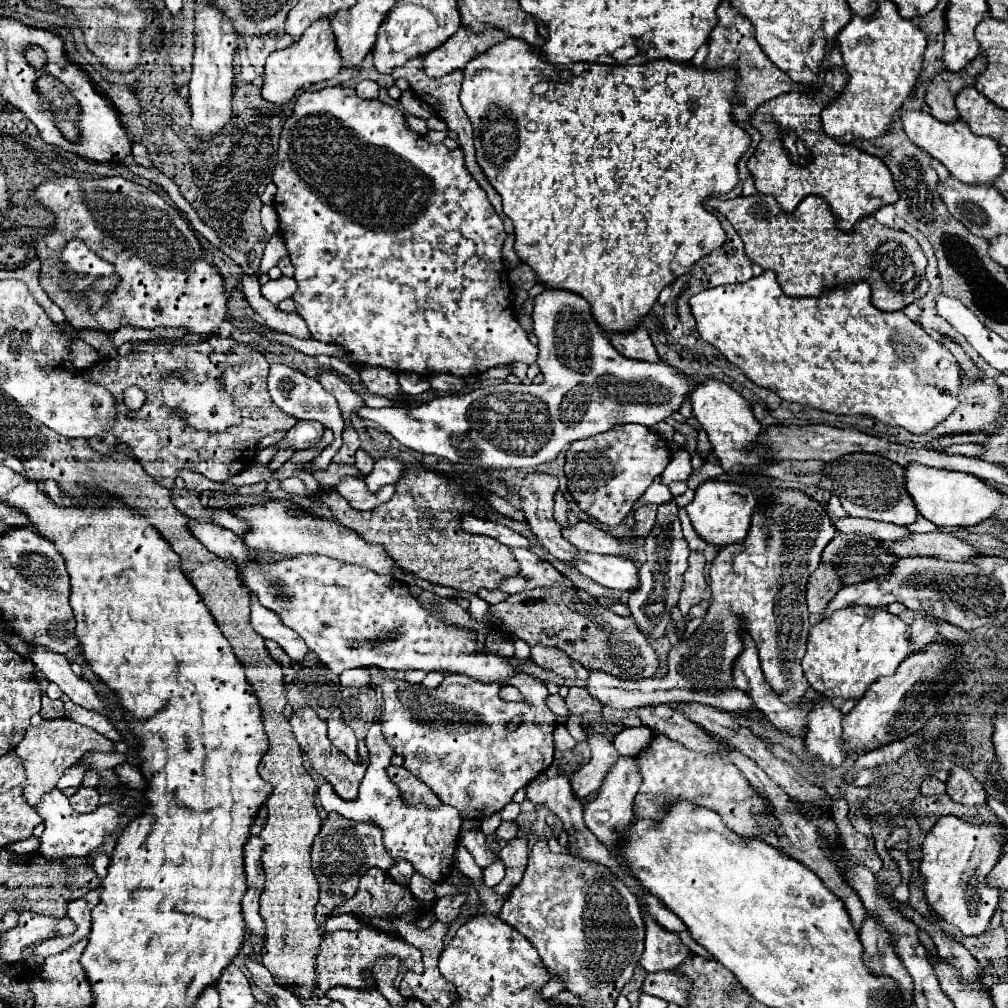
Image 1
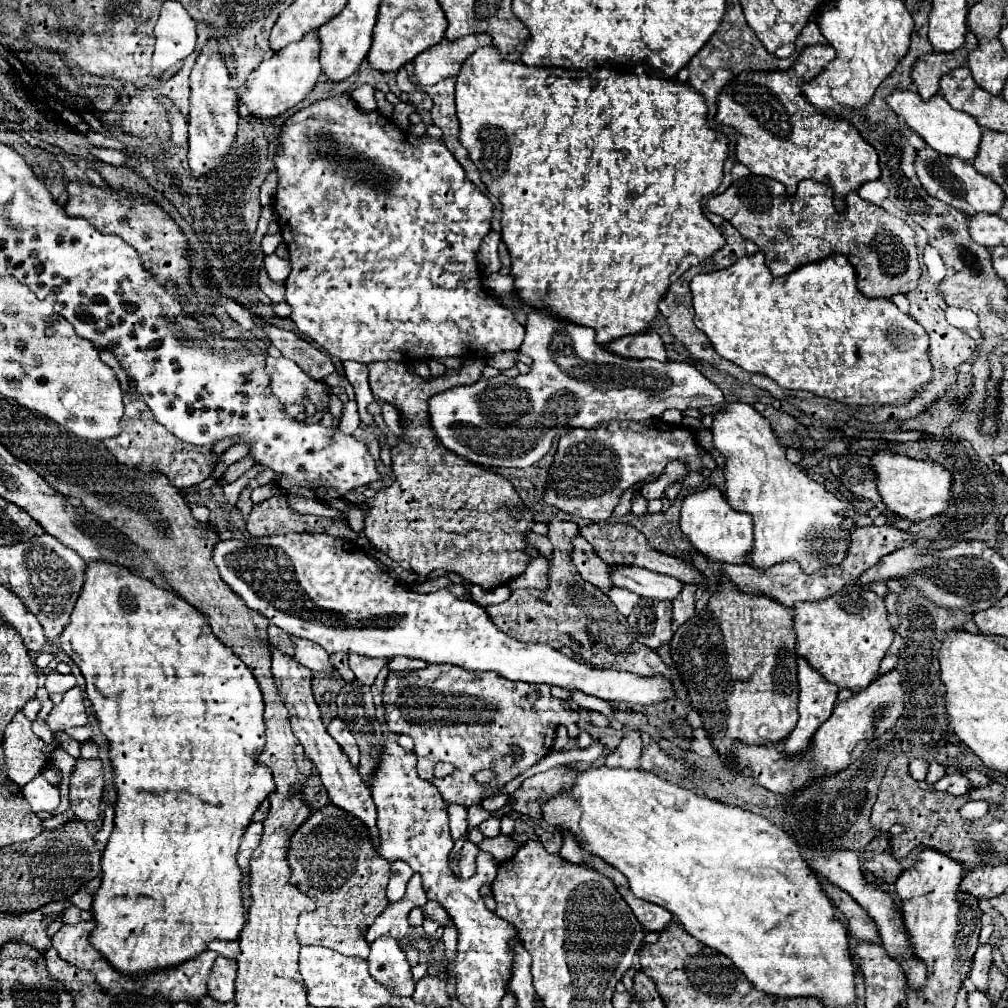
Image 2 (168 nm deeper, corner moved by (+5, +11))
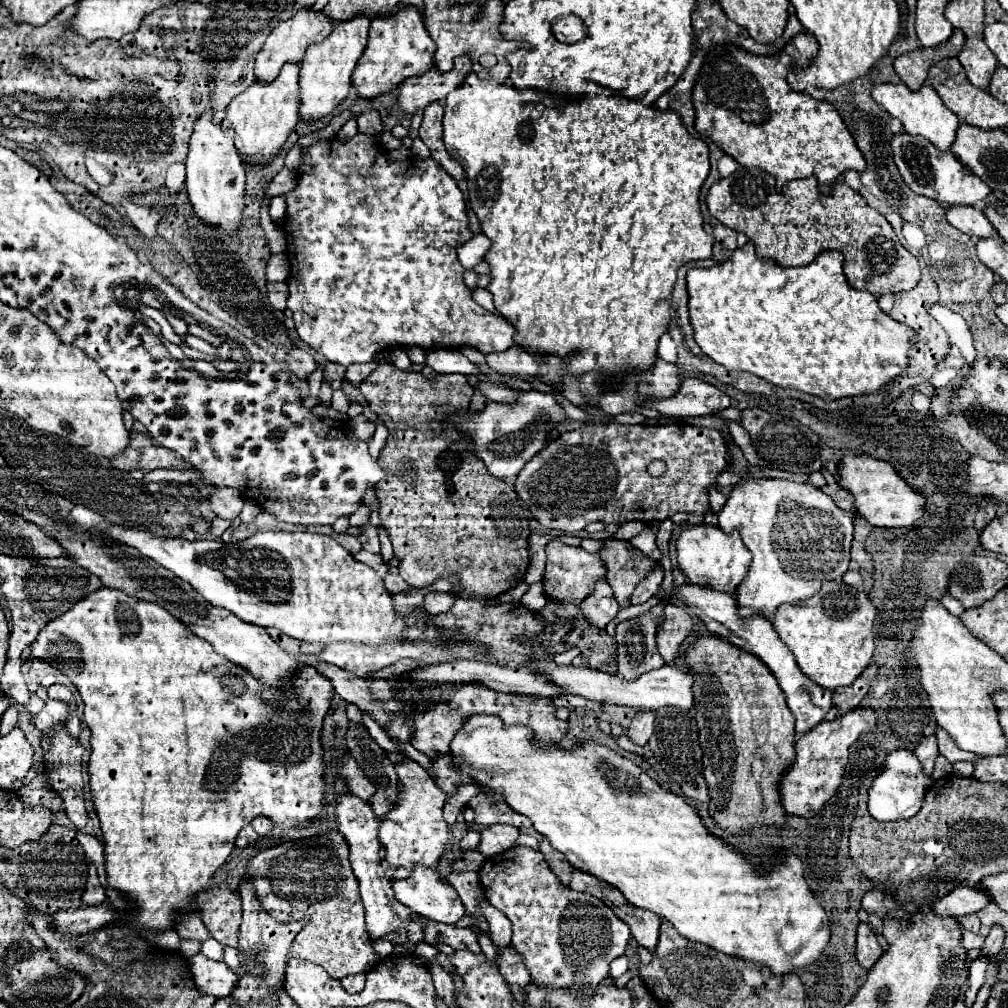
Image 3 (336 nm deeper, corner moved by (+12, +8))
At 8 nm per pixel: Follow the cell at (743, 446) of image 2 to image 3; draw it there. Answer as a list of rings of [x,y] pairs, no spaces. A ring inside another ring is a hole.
[[[742,479],[730,493],[718,515],[724,533],[738,531],[752,553],[748,579],[738,587],[740,619],[754,615],[772,619],[784,603],[798,605],[820,591],[824,581],[834,581],[848,571],[852,545],[852,513],[842,511],[834,501],[810,483]]]

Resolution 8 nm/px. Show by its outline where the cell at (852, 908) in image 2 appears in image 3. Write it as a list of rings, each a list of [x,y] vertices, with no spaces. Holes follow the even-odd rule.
[[[866,923],[858,925],[858,937],[856,937],[856,959],[864,969],[872,969],[874,963],[880,959],[882,955],[882,947],[876,941],[876,935],[872,933],[872,929]]]

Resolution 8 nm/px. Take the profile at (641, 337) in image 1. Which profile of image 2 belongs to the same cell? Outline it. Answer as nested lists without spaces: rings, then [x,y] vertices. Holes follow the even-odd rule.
[[[645,330],[641,334],[611,340],[607,344],[607,348],[609,348],[609,352],[615,352],[615,354],[627,356],[627,358],[653,358],[659,362],[667,362],[663,342],[657,336],[657,332],[653,332],[653,330]]]

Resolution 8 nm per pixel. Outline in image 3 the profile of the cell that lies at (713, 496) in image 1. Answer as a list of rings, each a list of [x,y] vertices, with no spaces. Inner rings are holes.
[[[694,525],[684,529],[676,541],[676,553],[678,553],[678,567],[686,575],[688,585],[712,587],[714,591],[730,595],[734,595],[736,587],[746,579],[752,559],[740,535],[736,535],[736,531],[732,535],[726,535],[720,531],[720,527],[710,525]]]

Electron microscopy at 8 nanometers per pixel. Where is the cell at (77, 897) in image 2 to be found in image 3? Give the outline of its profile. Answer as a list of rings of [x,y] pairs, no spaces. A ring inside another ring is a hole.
[[[90,863],[90,871],[88,871],[88,883],[86,883],[86,891],[82,895],[82,903],[84,905],[100,905],[106,901],[106,891],[98,881],[98,873],[94,863]]]

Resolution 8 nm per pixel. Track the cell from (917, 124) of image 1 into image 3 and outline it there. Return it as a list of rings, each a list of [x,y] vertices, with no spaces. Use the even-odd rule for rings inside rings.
[[[880,83],[874,85],[872,89],[872,99],[876,99],[876,103],[884,105],[884,109],[898,117],[904,125],[906,133],[912,135],[922,135],[924,139],[928,139],[930,143],[934,143],[938,149],[948,151],[950,145],[956,139],[956,129],[960,125],[958,117],[942,103],[942,99],[938,97],[938,93],[934,91],[934,87],[930,85],[922,85],[918,91],[910,91],[904,83]]]

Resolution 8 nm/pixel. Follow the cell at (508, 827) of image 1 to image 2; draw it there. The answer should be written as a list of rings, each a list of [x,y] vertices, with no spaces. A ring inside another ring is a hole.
[[[489,816],[485,822],[479,824],[479,830],[483,832],[483,836],[487,838],[493,838],[493,836],[499,836],[501,834],[501,818],[499,816]]]

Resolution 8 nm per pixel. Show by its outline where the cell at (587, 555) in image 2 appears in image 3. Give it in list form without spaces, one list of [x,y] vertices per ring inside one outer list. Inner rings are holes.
[[[598,583],[596,591],[580,605],[580,611],[586,617],[586,621],[600,629],[606,629],[606,625],[616,617],[618,609],[620,607],[608,583]]]

